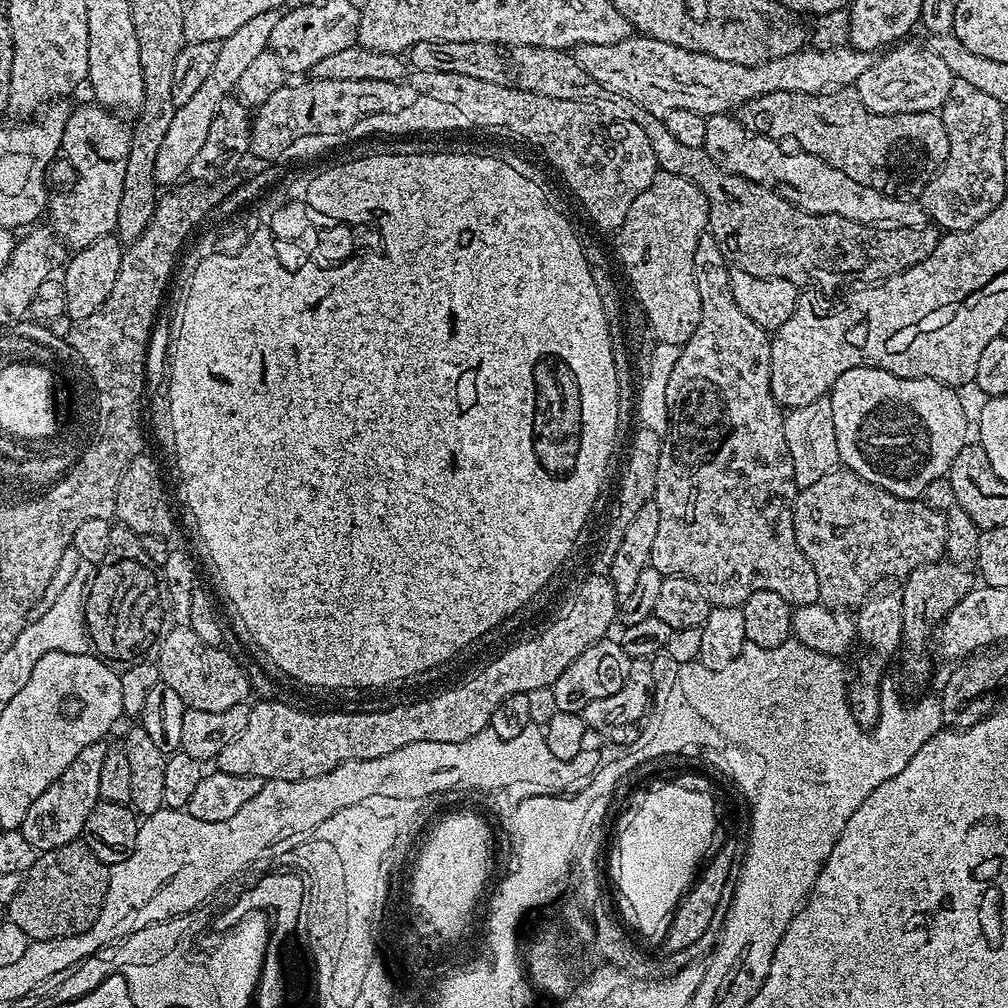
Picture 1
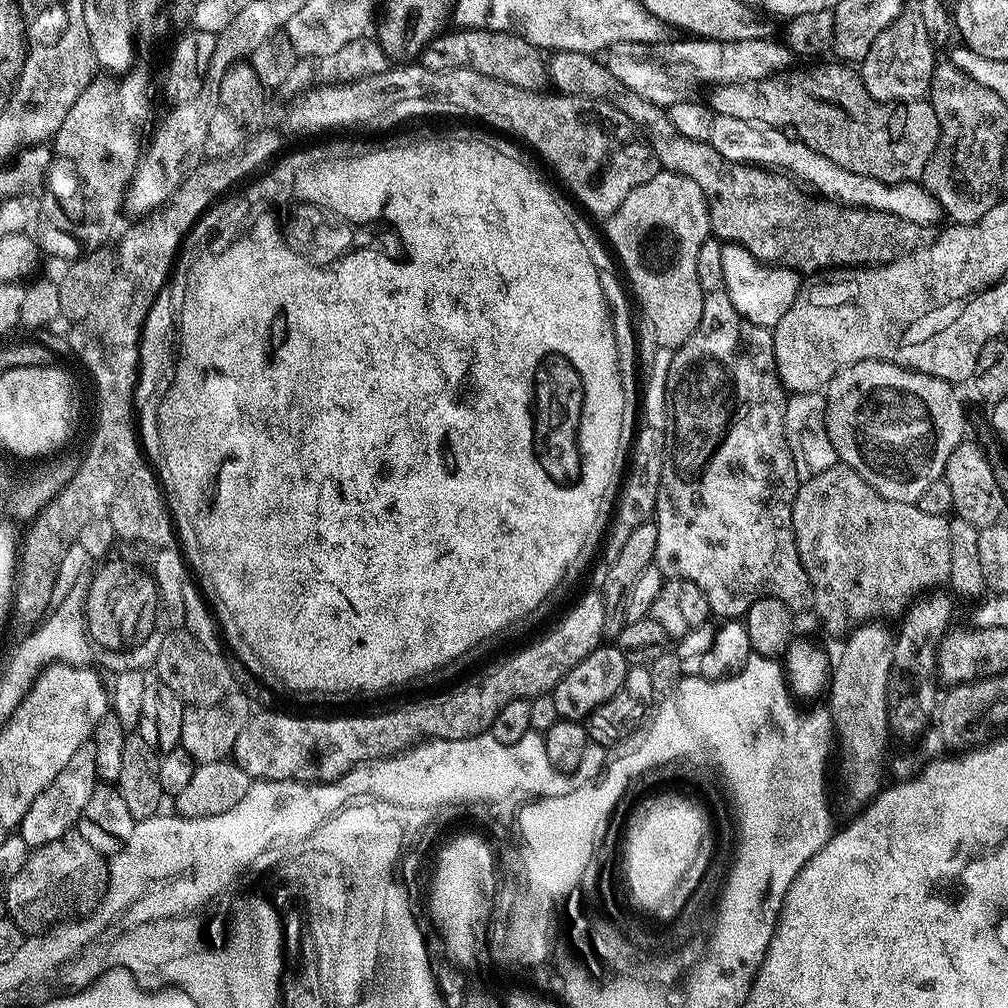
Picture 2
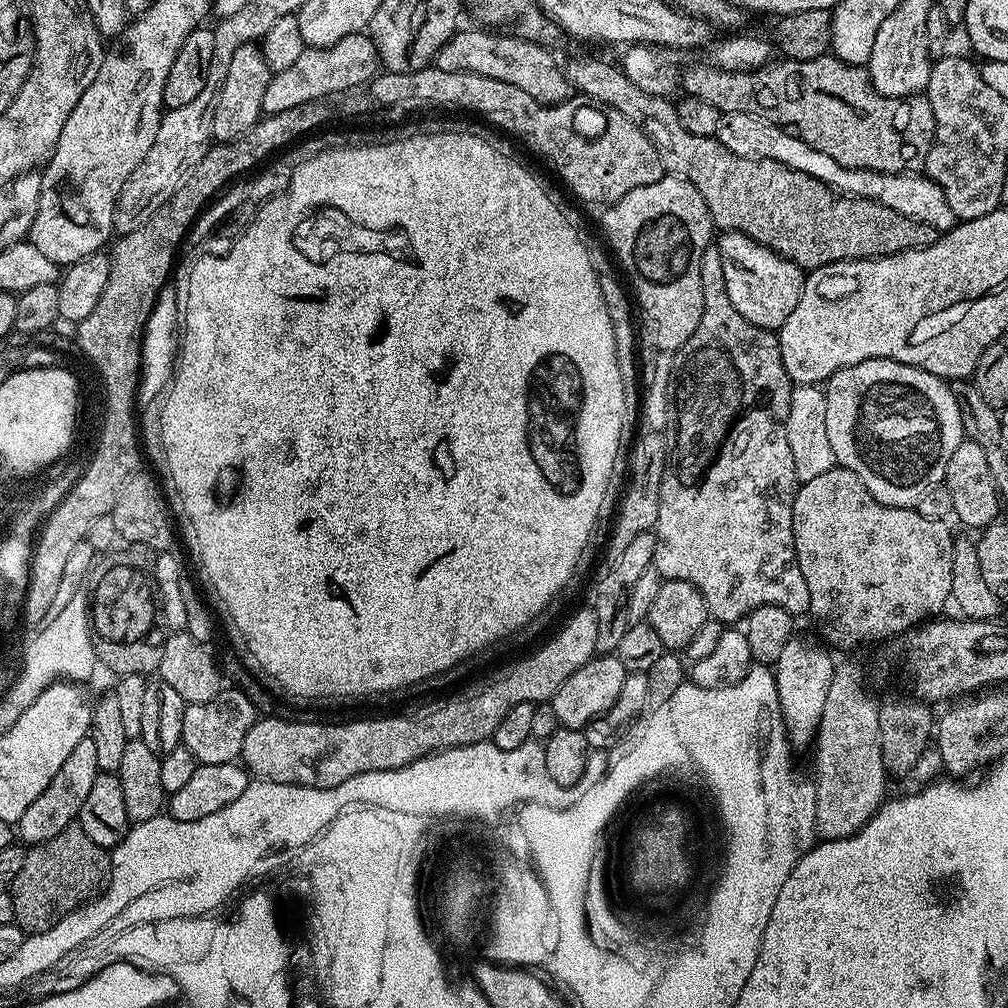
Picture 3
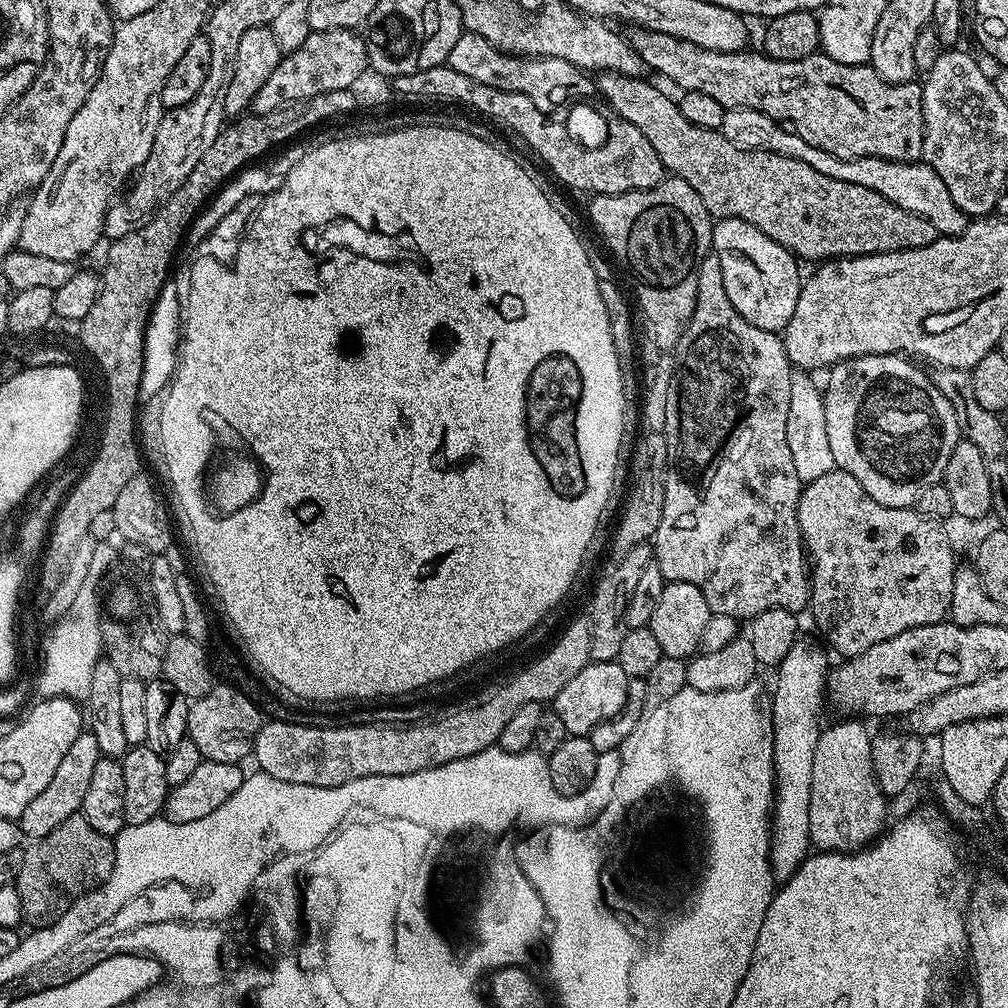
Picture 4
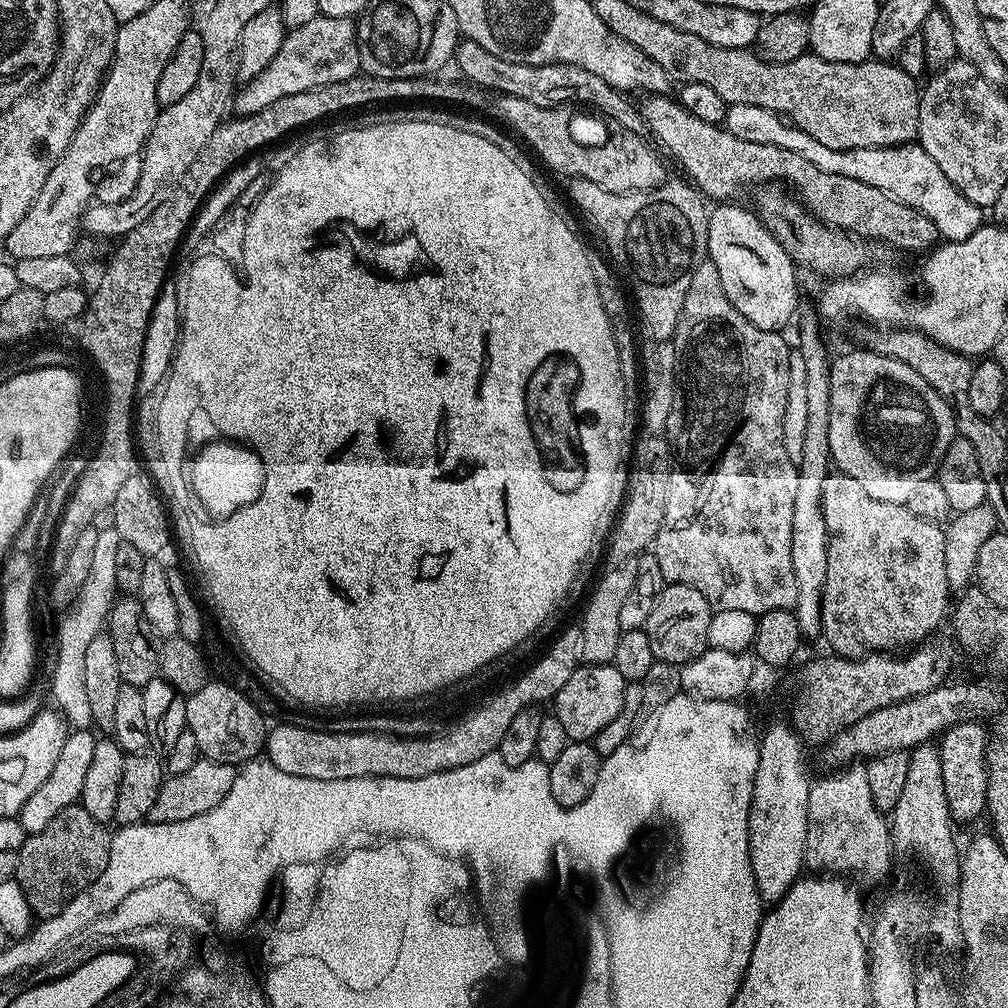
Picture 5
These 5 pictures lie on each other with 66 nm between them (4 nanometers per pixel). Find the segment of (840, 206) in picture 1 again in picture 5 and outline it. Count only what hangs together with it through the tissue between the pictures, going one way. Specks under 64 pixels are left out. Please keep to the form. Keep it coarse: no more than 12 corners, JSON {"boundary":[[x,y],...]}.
{"boundary":[[727,105],[742,142],[794,150],[926,214],[945,241],[981,208],[918,142],[830,150],[762,106]]}

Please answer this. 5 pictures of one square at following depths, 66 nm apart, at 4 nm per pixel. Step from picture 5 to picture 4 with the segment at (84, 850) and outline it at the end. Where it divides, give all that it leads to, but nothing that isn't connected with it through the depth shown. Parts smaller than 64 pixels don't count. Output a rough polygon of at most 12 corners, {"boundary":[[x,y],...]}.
{"boundary":[[82,814],[23,849],[23,923],[52,923],[110,878],[113,837]]}

